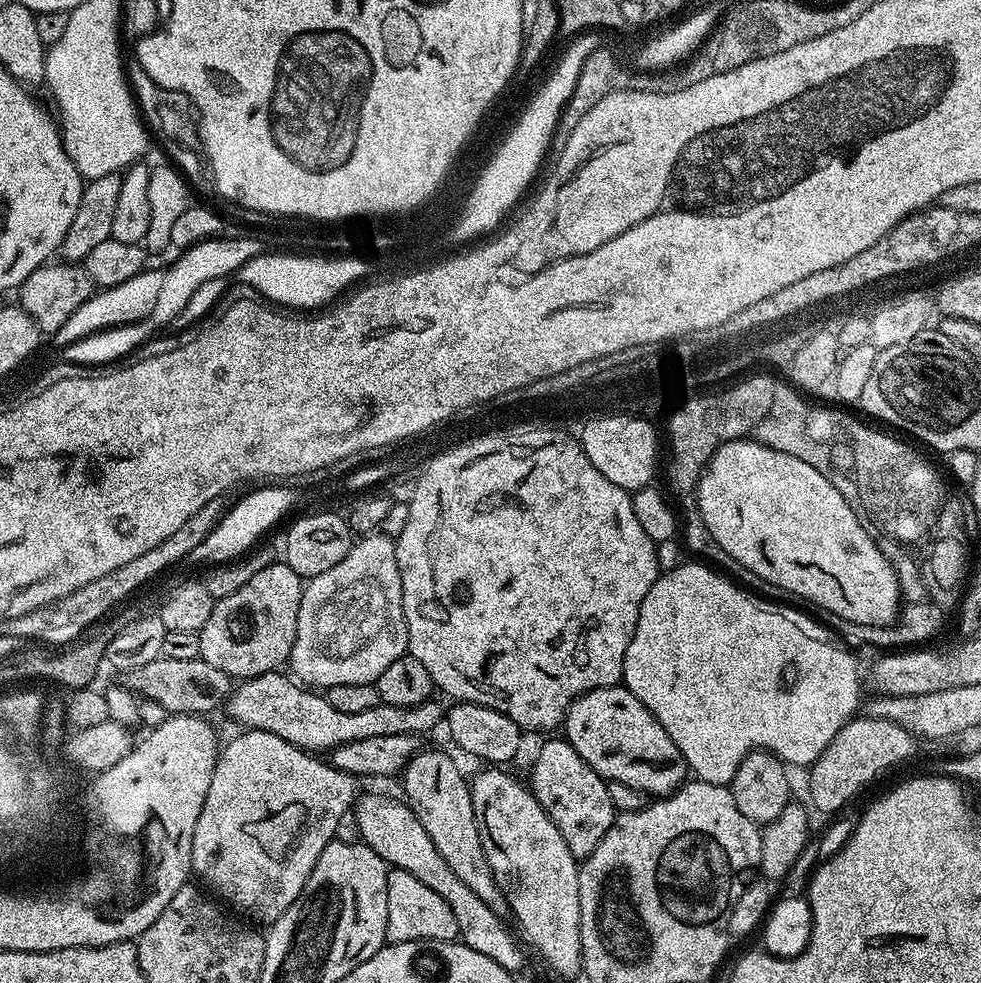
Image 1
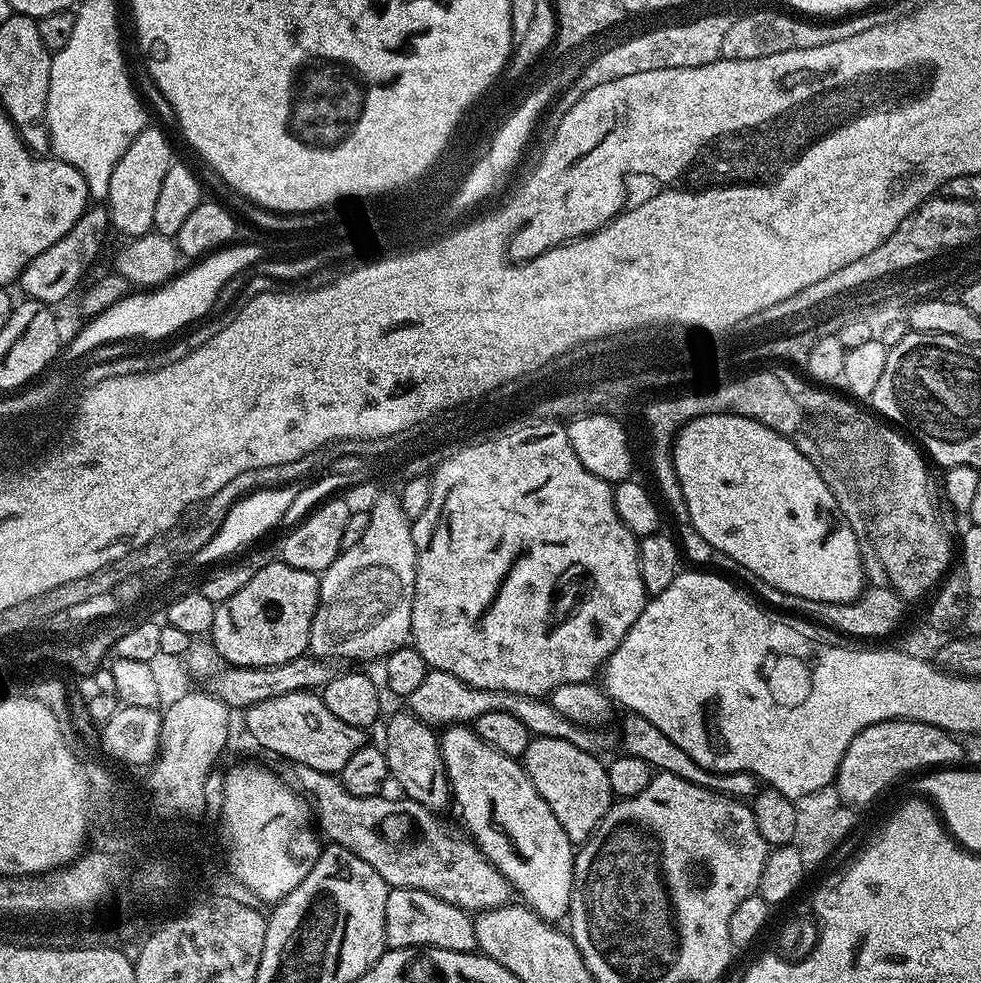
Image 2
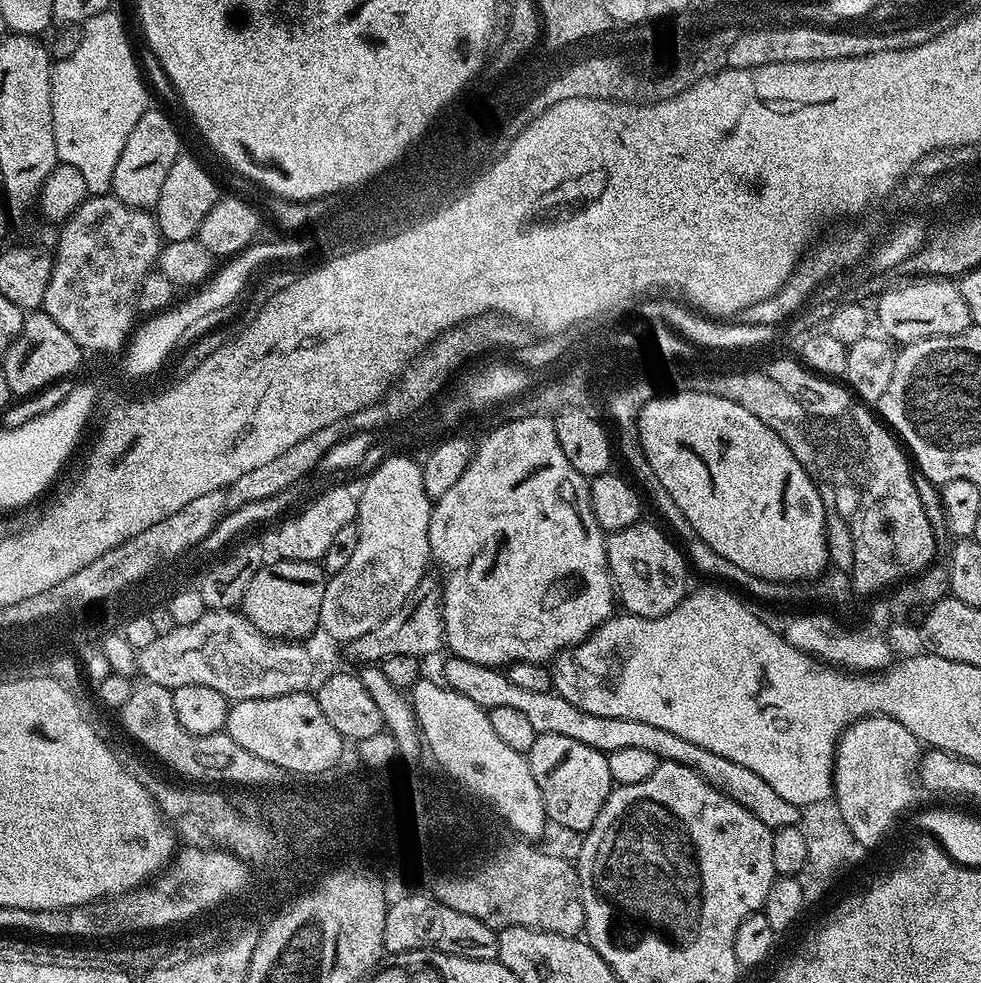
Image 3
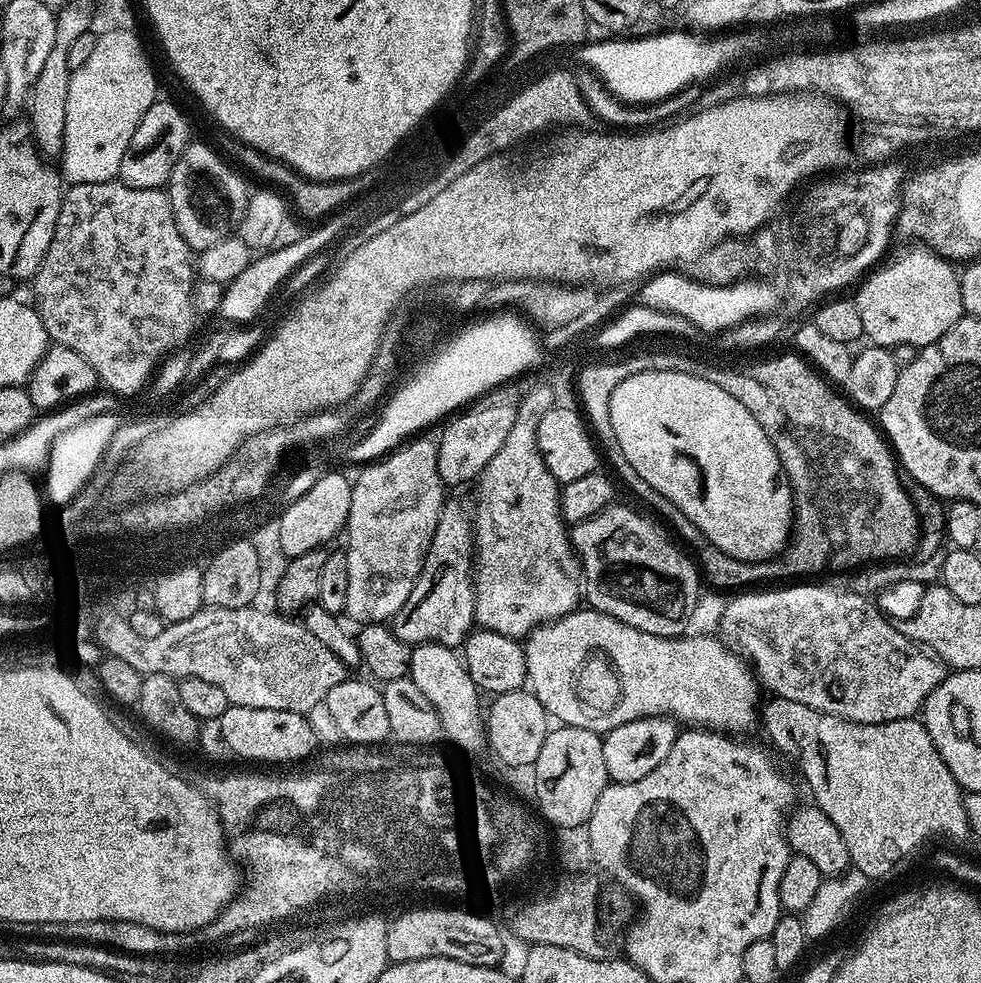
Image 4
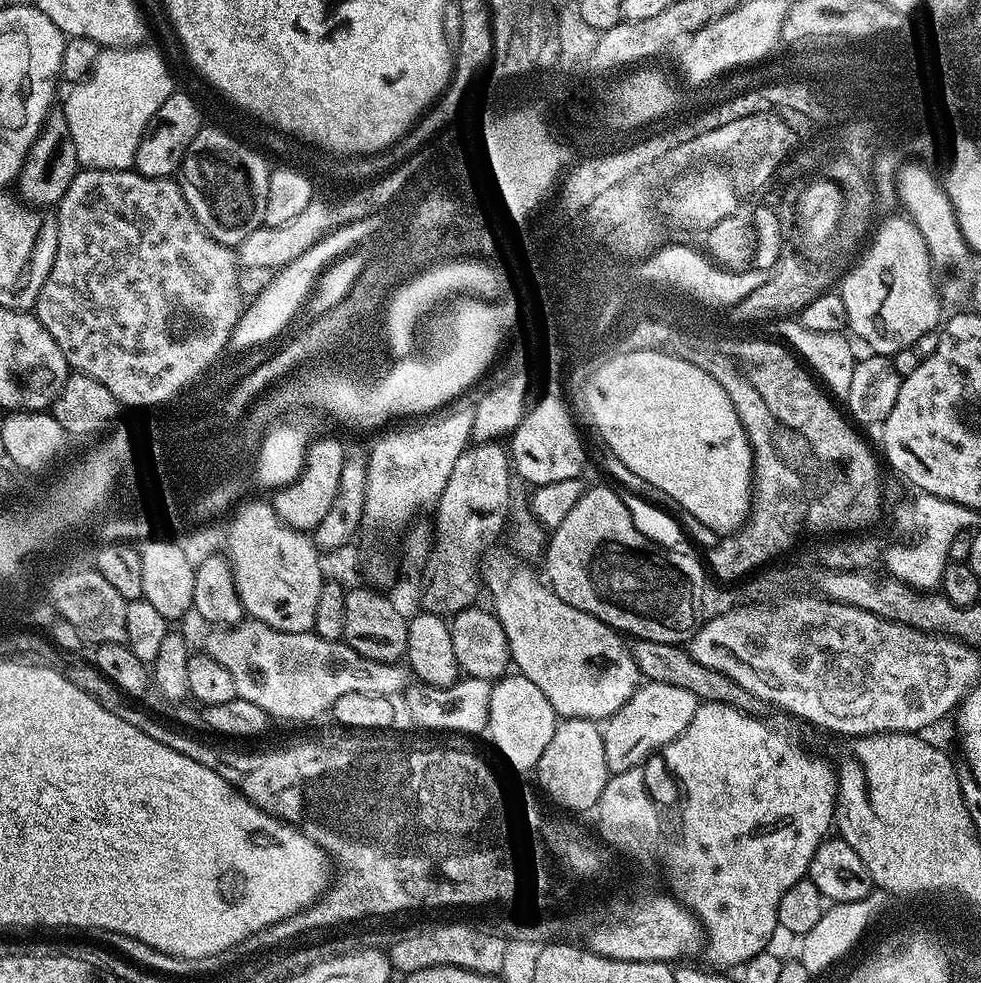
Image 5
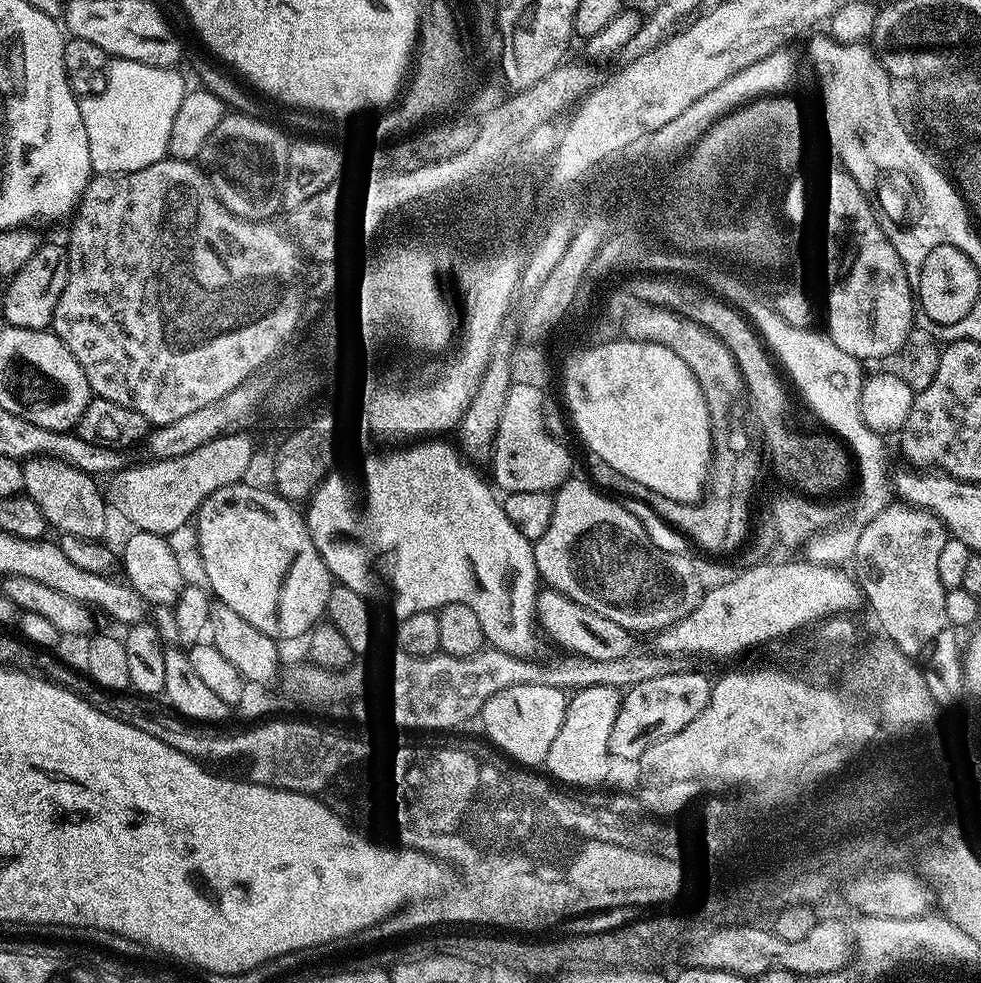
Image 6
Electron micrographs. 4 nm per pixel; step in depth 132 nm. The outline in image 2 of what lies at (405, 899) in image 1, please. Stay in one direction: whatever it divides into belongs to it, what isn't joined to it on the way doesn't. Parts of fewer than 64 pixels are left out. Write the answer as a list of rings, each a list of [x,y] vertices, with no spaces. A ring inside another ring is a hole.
[[[389,888],[386,898],[384,942],[389,949],[441,948],[455,952],[476,952],[472,921],[473,917],[463,908],[454,906],[450,902],[442,902],[442,898],[426,894],[426,890]]]

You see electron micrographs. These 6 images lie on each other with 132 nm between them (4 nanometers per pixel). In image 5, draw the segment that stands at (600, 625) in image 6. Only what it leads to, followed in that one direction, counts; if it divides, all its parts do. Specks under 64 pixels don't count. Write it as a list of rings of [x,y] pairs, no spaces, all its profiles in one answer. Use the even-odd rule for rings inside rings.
[[[633,639],[630,647],[634,662],[645,681],[653,684],[666,682],[666,686],[682,686],[682,690],[690,690],[690,694],[694,694],[697,701],[722,702],[734,706],[739,712],[760,714],[763,713],[762,710],[765,711],[766,705],[763,700],[746,690],[742,690],[742,686],[738,686],[738,682],[726,678],[724,674],[718,674],[714,670],[702,666],[688,655],[687,651],[679,644],[663,644],[662,642]]]

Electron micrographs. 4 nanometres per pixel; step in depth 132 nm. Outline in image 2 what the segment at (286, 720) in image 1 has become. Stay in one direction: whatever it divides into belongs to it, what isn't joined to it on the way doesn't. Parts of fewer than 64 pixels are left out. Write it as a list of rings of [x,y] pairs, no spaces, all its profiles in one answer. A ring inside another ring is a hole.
[[[437,668],[429,670],[422,686],[416,687],[407,696],[406,708],[422,723],[429,726],[437,726],[436,724],[440,724],[439,726],[472,726],[478,718],[482,718],[482,714],[505,712],[514,714],[514,718],[518,718],[518,722],[522,722],[522,726],[526,726],[526,730],[533,737],[562,738],[578,746],[578,750],[604,754],[607,748],[612,748],[616,744],[615,738],[610,733],[604,732],[608,730],[601,730],[599,727],[587,724],[576,724],[570,718],[558,714],[558,710],[554,710],[554,706],[547,699],[538,696],[523,696],[513,692],[499,692],[493,688],[470,686],[462,682],[462,678],[454,678],[454,674],[446,674],[446,670]]]

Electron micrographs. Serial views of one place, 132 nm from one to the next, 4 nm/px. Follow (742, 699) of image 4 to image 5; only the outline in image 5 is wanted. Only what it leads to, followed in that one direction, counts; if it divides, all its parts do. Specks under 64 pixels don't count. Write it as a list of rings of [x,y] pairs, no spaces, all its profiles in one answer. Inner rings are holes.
[[[489,551],[482,562],[482,584],[487,595],[488,592],[492,595],[491,611],[502,622],[502,630],[506,630],[515,671],[530,678],[530,682],[550,698],[550,706],[554,706],[557,717],[603,722],[622,710],[642,683],[629,641],[606,622],[562,602],[538,572],[536,577],[535,570],[528,565],[531,563],[517,558],[511,551],[496,551]]]

